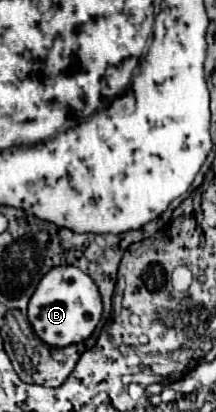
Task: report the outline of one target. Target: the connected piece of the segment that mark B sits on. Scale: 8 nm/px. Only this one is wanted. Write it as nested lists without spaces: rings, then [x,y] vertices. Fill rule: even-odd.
[[[56,266],[38,284],[28,302],[28,322],[34,334],[48,346],[64,348],[84,342],[96,328],[102,314],[102,300],[94,280],[76,266]]]

